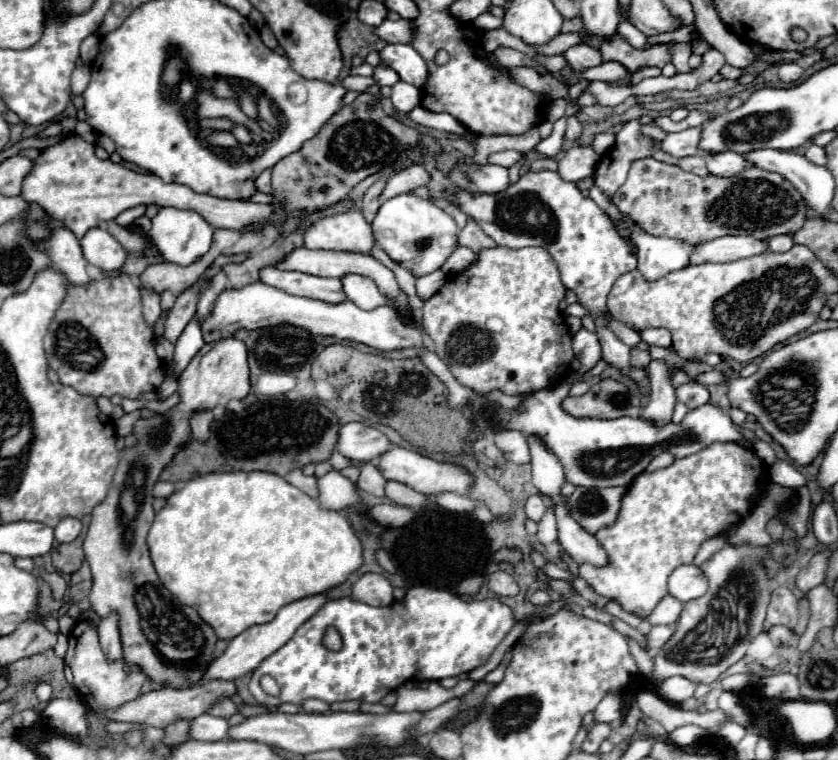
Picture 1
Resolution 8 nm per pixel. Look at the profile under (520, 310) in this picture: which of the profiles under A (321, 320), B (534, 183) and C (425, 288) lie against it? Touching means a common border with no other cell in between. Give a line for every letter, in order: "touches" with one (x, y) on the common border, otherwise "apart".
A: touches (423, 326)
B: touches (541, 249)
C: touches (438, 289)

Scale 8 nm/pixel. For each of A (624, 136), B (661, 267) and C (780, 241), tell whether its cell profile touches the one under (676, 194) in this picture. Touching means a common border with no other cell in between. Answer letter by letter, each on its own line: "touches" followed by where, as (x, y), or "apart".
A: touches (628, 173)
B: touches (663, 236)
C: touches (779, 234)

